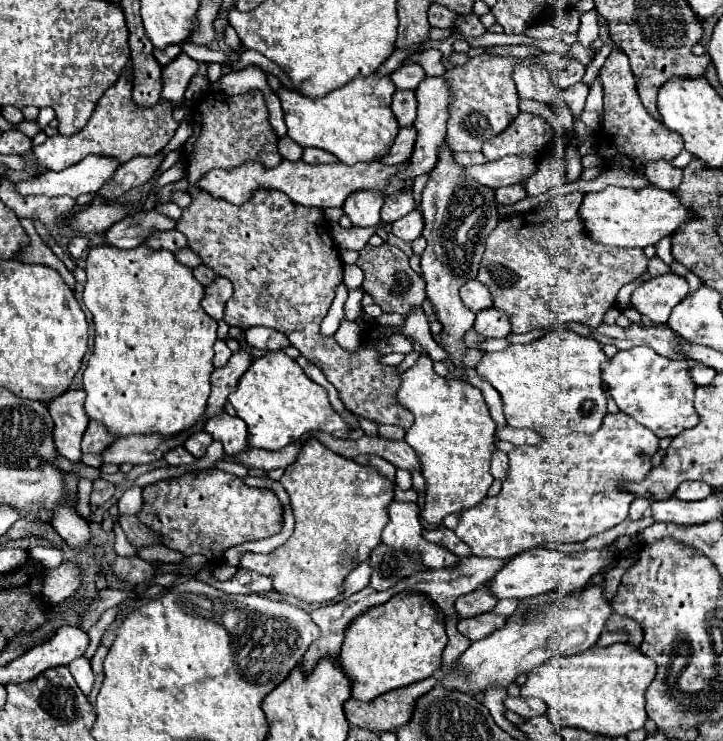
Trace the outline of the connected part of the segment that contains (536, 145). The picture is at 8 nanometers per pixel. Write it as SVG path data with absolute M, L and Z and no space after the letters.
M521 112L505 132L489 138L483 144L483 154L487 160L499 160L503 156L531 156L537 158L547 142L553 138L553 126L535 114Z

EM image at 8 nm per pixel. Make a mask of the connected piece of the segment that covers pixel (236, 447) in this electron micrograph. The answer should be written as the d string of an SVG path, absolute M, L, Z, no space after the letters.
M225 410L221 414L215 414L205 424L205 430L213 434L215 440L223 442L223 448L227 454L237 454L247 448L247 426L241 422L241 418L235 418L227 414Z

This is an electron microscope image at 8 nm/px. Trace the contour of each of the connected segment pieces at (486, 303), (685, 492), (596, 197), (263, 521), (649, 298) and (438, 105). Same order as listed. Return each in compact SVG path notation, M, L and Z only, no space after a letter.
M469 280L463 288L461 288L461 298L463 298L463 304L473 310L473 312L479 312L479 310L487 310L493 306L491 302L491 294L485 286L481 286L477 280Z
M687 480L675 490L675 496L681 500L701 500L701 498L705 498L705 482Z
M607 186L601 192L585 194L581 204L581 218L585 222L587 234L595 242L623 248L645 248L657 244L659 240L673 236L681 226L695 220L691 208L681 204L673 192L659 190L653 186L647 188L619 188Z
M223 470L213 472L199 472L199 474L185 474L181 478L169 478L155 482L143 488L143 508L137 514L139 520L157 532L163 538L163 544L171 550L179 550L185 556L203 554L209 562L219 562L223 552L231 546L243 544L247 540L261 540L273 536L283 526L283 508L269 488L251 488L243 484L241 478L227 474Z
M673 272L643 282L631 296L633 308L655 324L665 324L671 310L689 294L689 284Z
M427 76L419 86L417 86L417 122L415 128L419 132L417 142L415 142L415 150L413 150L413 158L409 160L409 164L413 164L413 178L423 174L423 172L431 172L433 166L437 166L439 162L439 150L445 142L445 134L447 134L447 120L449 120L449 102L451 102L451 86L443 76Z

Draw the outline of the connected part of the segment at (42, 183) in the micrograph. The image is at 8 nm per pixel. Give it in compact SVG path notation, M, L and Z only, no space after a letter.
M87 156L79 164L65 168L61 172L39 172L29 180L15 182L15 188L21 196L39 196L45 194L49 198L55 196L71 196L77 198L81 194L95 194L117 170L117 160L105 156Z

